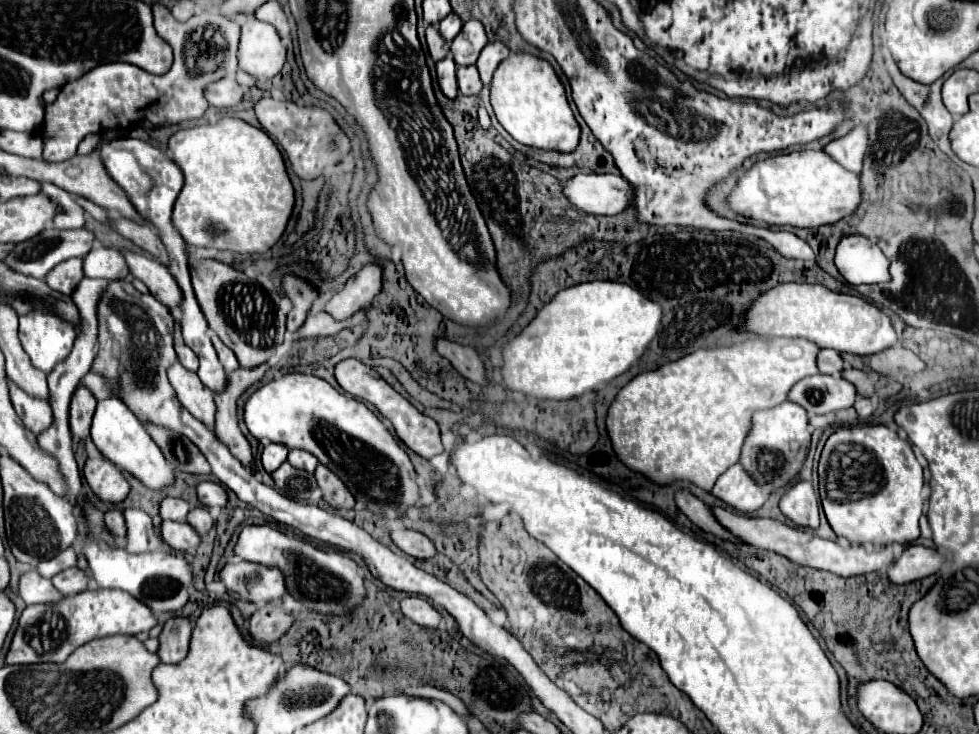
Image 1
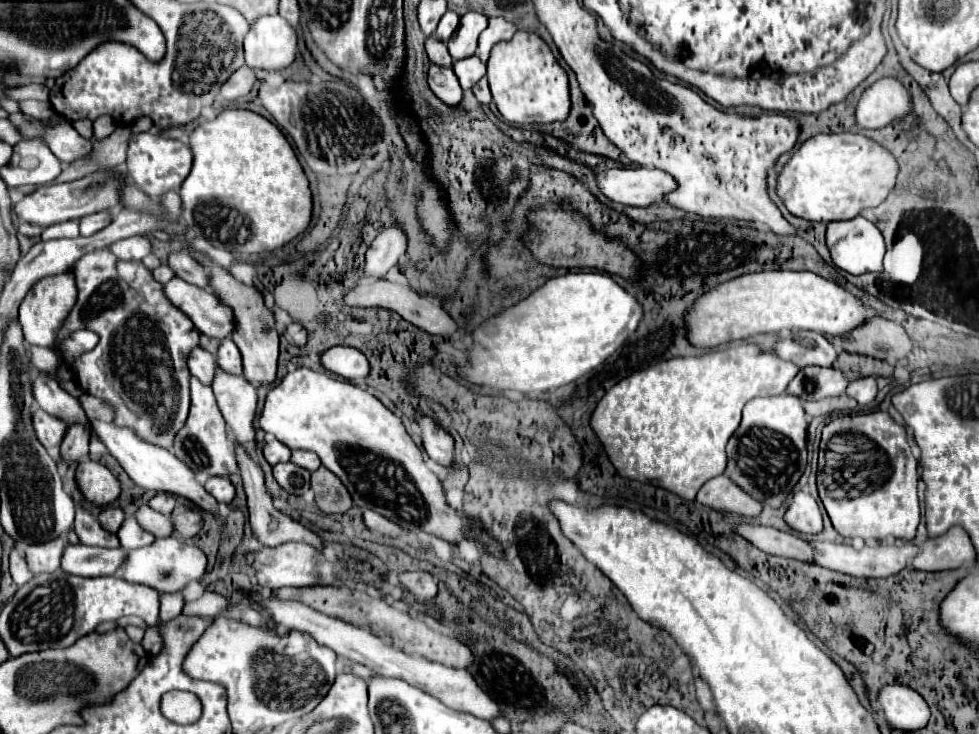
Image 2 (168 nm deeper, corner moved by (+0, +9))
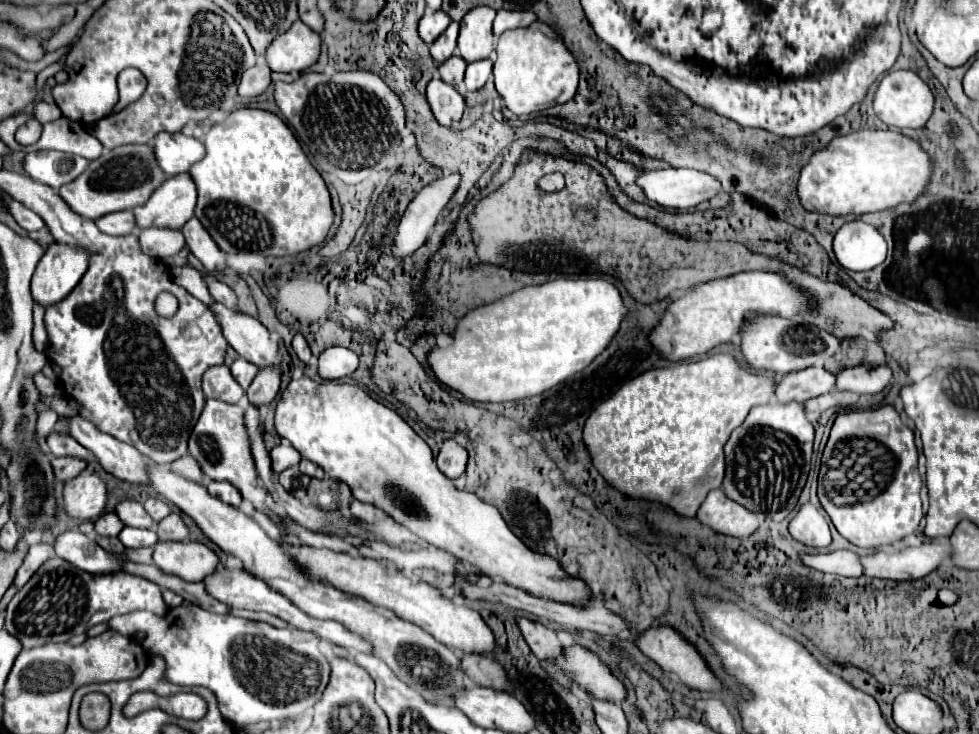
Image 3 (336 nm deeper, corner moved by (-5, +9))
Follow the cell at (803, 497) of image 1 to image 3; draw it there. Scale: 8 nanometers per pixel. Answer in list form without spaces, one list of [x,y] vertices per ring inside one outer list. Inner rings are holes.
[[[810,502],[804,504],[792,518],[790,534],[794,540],[810,548],[826,548],[832,542],[826,518]]]

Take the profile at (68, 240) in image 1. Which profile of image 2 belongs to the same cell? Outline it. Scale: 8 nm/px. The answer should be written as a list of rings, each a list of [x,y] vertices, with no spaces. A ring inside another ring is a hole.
[[[97,212],[81,218],[81,236],[91,236],[99,230],[103,230],[111,222],[111,216],[107,212]]]

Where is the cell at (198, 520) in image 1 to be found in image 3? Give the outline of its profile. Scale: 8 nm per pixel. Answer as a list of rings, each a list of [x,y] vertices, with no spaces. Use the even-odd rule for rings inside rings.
[[[168,514],[156,528],[158,540],[188,540],[188,528],[180,514]]]

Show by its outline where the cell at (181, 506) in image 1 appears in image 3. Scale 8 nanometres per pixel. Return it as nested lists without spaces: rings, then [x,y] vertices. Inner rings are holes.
[[[148,498],[148,500],[144,502],[144,508],[146,508],[146,512],[150,514],[150,518],[154,520],[154,524],[158,524],[162,518],[166,518],[166,516],[170,514],[168,504],[162,502],[162,500],[158,500],[158,498]]]

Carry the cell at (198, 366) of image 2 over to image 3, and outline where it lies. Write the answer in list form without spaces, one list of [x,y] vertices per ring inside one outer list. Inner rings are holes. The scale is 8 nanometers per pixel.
[[[228,366],[210,368],[210,372],[204,374],[204,378],[202,378],[202,390],[204,390],[206,398],[222,400],[228,404],[238,404],[244,396],[242,386],[232,378]]]

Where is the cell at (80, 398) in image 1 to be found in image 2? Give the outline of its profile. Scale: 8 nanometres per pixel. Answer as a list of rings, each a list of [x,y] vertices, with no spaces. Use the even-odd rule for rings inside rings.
[[[69,424],[65,438],[61,442],[61,456],[67,464],[79,460],[81,456],[89,454],[89,440],[91,432],[85,424]]]

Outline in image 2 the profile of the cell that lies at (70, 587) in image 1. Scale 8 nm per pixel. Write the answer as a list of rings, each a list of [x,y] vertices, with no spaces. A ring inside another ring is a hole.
[[[67,544],[61,560],[61,570],[73,576],[95,578],[95,576],[111,576],[123,564],[123,548],[107,550],[95,546],[71,546]]]

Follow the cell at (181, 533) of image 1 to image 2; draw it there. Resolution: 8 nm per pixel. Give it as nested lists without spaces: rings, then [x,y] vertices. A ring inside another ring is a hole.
[[[141,506],[135,516],[137,516],[139,524],[143,524],[143,528],[147,528],[157,538],[167,538],[167,536],[173,536],[175,534],[175,528],[173,528],[171,518],[165,516],[165,514],[161,514],[161,512],[155,512],[149,506]]]

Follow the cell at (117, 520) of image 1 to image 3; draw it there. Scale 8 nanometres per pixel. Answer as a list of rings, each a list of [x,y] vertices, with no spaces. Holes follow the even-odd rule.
[[[102,514],[96,522],[94,522],[94,532],[98,534],[98,536],[108,536],[108,538],[112,538],[112,536],[118,536],[120,534],[120,530],[124,528],[124,524],[120,522],[120,518],[116,518],[116,514]]]

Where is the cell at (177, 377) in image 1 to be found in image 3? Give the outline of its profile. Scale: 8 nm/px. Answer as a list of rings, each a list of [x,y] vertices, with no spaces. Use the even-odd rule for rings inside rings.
[[[207,398],[200,420],[192,430],[188,452],[198,460],[206,476],[210,476],[212,480],[230,482],[234,488],[238,488],[242,498],[254,506],[254,510],[266,514],[278,528],[282,528],[282,518],[268,508],[268,502],[266,502],[268,494],[266,494],[266,488],[260,484],[260,478],[254,466],[248,432],[244,428],[244,408],[240,404],[224,404],[224,402]]]

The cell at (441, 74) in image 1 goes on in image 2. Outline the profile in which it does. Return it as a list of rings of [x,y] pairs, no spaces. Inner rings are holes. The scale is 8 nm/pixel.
[[[431,64],[429,68],[429,88],[435,92],[439,100],[445,104],[459,104],[461,100],[461,86],[453,72],[453,68]]]

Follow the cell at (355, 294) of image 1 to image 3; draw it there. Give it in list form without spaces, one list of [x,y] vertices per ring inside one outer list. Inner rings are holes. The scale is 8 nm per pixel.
[[[450,174],[450,176],[442,176],[438,180],[432,180],[430,184],[426,184],[418,194],[416,198],[408,204],[400,224],[398,224],[398,230],[396,230],[396,244],[394,244],[394,256],[396,258],[406,258],[410,256],[412,252],[416,252],[428,238],[428,234],[432,232],[438,216],[442,214],[442,210],[446,208],[446,204],[452,200],[454,192],[458,190],[460,186],[460,176],[458,174]]]

